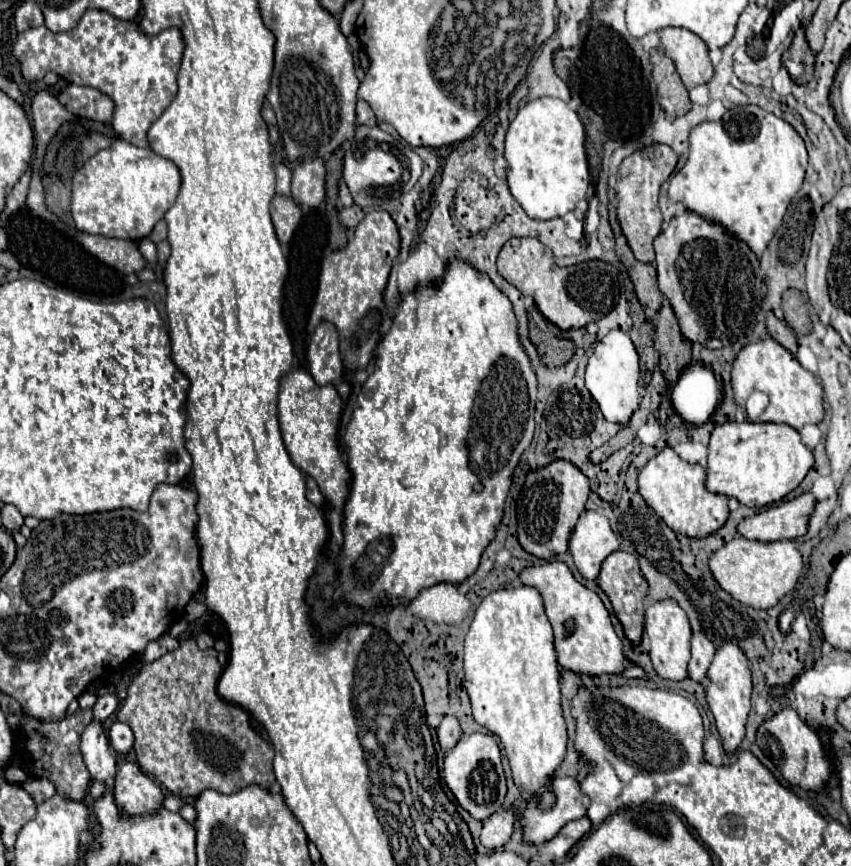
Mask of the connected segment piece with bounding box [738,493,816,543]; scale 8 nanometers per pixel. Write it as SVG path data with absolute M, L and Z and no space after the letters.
M804 493L782 505L774 505L752 517L746 517L738 525L738 533L746 539L756 539L762 543L782 541L802 537L808 527L808 517L814 509L814 495Z

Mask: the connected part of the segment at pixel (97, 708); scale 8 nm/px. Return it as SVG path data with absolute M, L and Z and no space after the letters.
M108 693L108 695L98 697L98 701L94 705L94 721L96 723L106 721L116 709L118 709L118 697L114 693Z

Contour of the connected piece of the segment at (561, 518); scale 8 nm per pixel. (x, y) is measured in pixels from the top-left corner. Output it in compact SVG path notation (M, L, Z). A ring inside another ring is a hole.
M552 461L546 467L530 471L518 499L518 541L524 551L550 561L558 553L566 553L572 529L584 511L590 485L588 477L568 461Z

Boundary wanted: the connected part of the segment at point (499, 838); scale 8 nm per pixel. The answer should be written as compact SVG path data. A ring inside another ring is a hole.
M502 807L500 811L496 811L492 817L488 817L488 821L484 821L484 829L480 835L482 845L488 849L502 849L514 833L514 823L516 817L510 809Z

